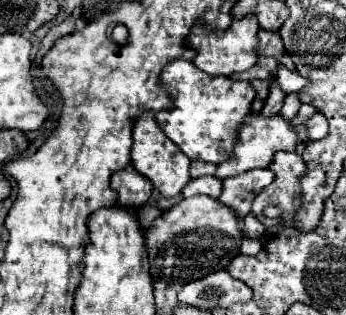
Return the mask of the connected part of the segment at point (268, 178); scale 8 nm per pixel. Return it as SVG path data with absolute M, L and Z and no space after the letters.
M249 170L241 178L227 178L219 202L235 212L237 218L245 218L251 212L253 198L271 184L275 174L271 170Z

